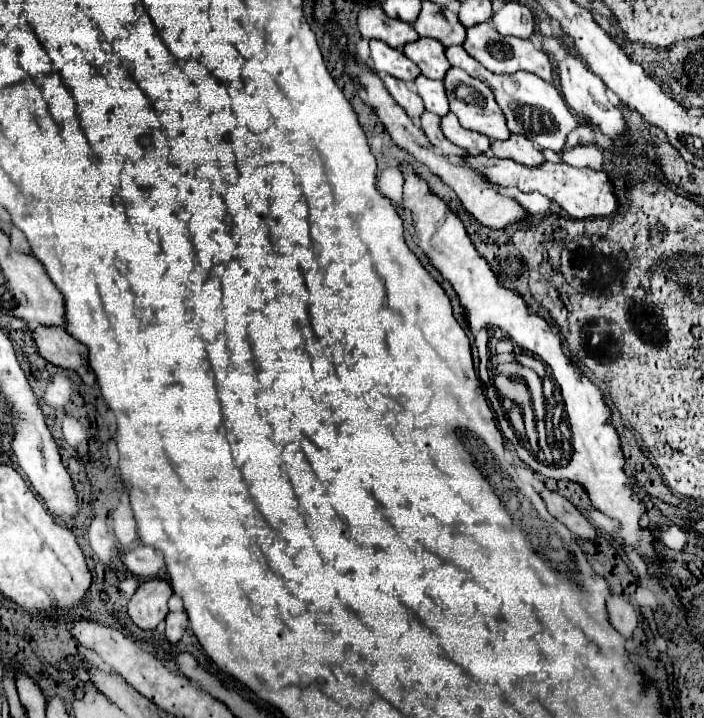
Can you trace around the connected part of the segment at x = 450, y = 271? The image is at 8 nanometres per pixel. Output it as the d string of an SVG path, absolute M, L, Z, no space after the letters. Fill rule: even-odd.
M402 163L400 165L400 173L404 177L402 207L412 213L418 245L422 247L424 255L428 257L428 263L436 271L440 271L440 275L456 291L460 303L464 303L464 313L466 313L470 331L474 335L475 345L480 358L479 378L484 383L484 387L486 387L486 397L490 399L490 405L492 405L492 409L496 413L500 431L514 445L518 457L528 467L532 467L536 473L542 473L542 475L546 475L550 479L568 479L568 481L574 481L574 483L582 485L586 489L588 497L590 497L592 507L602 511L606 517L618 521L618 525L620 525L618 527L618 535L624 541L624 545L632 547L648 567L662 567L664 559L658 557L654 529L640 525L640 519L646 515L646 505L644 505L644 501L634 501L632 479L624 473L626 457L624 457L622 447L620 447L620 435L618 435L618 431L610 423L610 411L608 411L608 405L604 401L604 395L602 395L600 387L594 385L588 377L584 377L580 373L580 369L564 355L562 341L560 341L558 333L552 331L548 321L538 317L538 315L532 315L528 311L528 305L520 297L520 293L506 289L498 281L498 277L494 275L494 271L490 269L486 259L472 245L472 241L470 241L470 237L468 237L460 217L456 217L456 213L448 205L444 205L444 201L438 195L434 195L428 189L426 181L416 175L414 167L410 163ZM492 327L498 327L498 329L506 331L506 335L516 345L520 345L524 351L532 353L534 357L538 357L542 363L546 363L552 369L552 377L554 377L554 381L560 387L560 393L564 397L568 425L570 425L570 431L572 431L572 453L570 455L562 455L562 459L558 463L552 463L552 465L540 463L520 443L514 427L508 421L508 415L506 415L504 407L500 405L498 389L494 387L489 374L490 353L488 339L490 339L490 333L488 333L488 329L492 329Z

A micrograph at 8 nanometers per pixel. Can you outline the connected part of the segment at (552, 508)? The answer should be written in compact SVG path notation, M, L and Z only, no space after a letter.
M544 491L542 499L548 507L548 511L562 521L576 537L580 539L588 539L588 541L596 541L596 527L562 495L554 493L554 491Z

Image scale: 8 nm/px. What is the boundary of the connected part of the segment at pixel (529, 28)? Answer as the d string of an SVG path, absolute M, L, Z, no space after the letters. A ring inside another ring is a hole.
M508 1L498 13L494 13L492 23L502 35L512 35L520 39L530 39L534 35L532 11L516 1Z

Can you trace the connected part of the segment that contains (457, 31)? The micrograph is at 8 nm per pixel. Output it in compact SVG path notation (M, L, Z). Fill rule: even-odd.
M428 1L422 3L422 11L414 23L414 29L420 37L434 37L446 47L464 45L466 41L466 27L460 23L458 15L450 9L438 9L438 5Z

